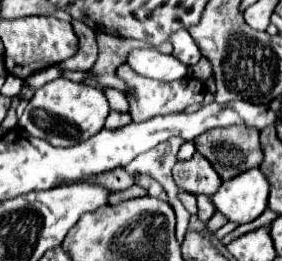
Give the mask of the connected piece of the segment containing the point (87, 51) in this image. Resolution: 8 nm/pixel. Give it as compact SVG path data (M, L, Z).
M72 21L72 27L80 39L78 53L62 63L58 63L60 69L70 69L70 71L88 71L98 55L98 45L96 45L96 33L84 25L82 21Z

